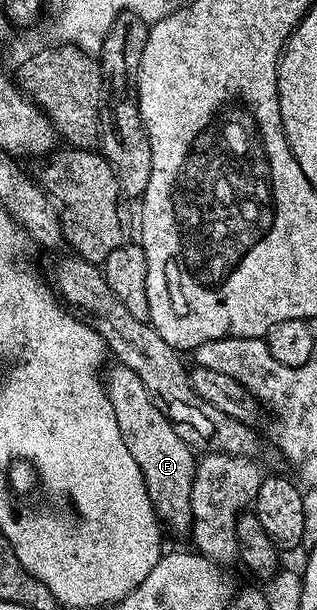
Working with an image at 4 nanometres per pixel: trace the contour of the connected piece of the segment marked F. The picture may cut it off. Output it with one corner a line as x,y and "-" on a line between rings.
115,362
105,372
107,397
117,418
117,430
133,454
143,475
143,485
148,492
149,502
155,508
155,515
175,532
190,533
191,530
191,483
195,477
197,456
177,434
175,425
157,410
145,382
129,370
129,366

